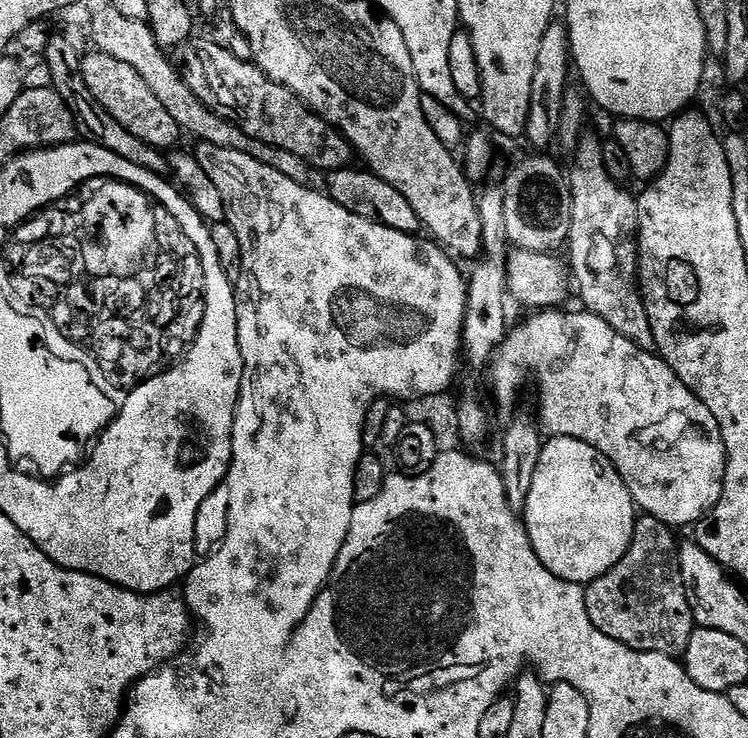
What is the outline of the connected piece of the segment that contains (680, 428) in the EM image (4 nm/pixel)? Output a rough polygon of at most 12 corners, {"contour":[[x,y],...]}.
{"contour":[[540,310],[495,357],[540,371],[549,437],[680,530],[724,495],[710,410],[593,312]]}

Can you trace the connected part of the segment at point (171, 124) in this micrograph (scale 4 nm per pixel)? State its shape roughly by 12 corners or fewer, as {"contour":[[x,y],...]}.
{"contour":[[95,50],[83,83],[135,138],[175,149],[178,122],[134,66]]}

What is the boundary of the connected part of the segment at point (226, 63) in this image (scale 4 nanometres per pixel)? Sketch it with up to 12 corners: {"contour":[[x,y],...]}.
{"contour":[[212,40],[182,75],[250,138],[317,170],[351,161],[340,129]]}

